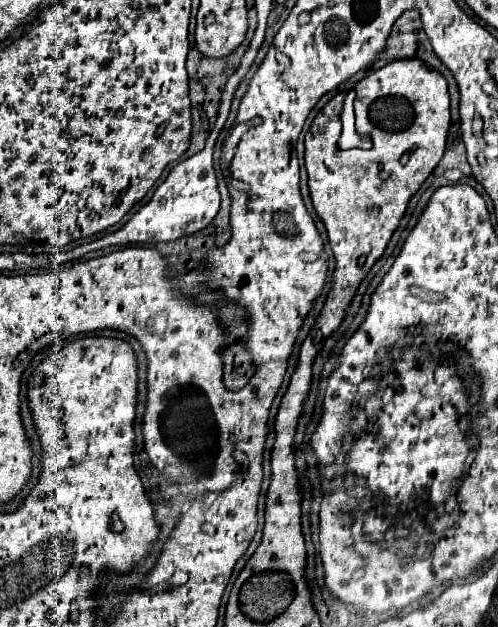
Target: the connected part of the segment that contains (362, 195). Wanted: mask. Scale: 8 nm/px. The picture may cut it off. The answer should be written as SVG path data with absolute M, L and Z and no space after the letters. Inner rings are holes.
M406 58L406 60L392 60L380 70L370 72L364 80L356 84L356 126L362 134L372 136L372 148L370 150L340 150L338 138L340 138L340 108L342 108L342 96L334 96L314 118L308 134L306 134L306 170L308 170L308 186L312 204L326 224L328 240L336 258L336 270L334 270L334 286L332 292L324 304L322 316L316 322L314 334L324 334L324 340L336 332L346 316L346 308L350 306L360 282L366 278L374 262L384 254L392 234L400 226L400 220L408 208L410 198L418 192L418 188L424 184L424 180L432 174L432 170L442 160L442 154L446 150L446 138L450 130L450 94L448 94L448 82L446 78L422 62L420 58ZM402 154L410 154L410 160L402 166L400 158Z

